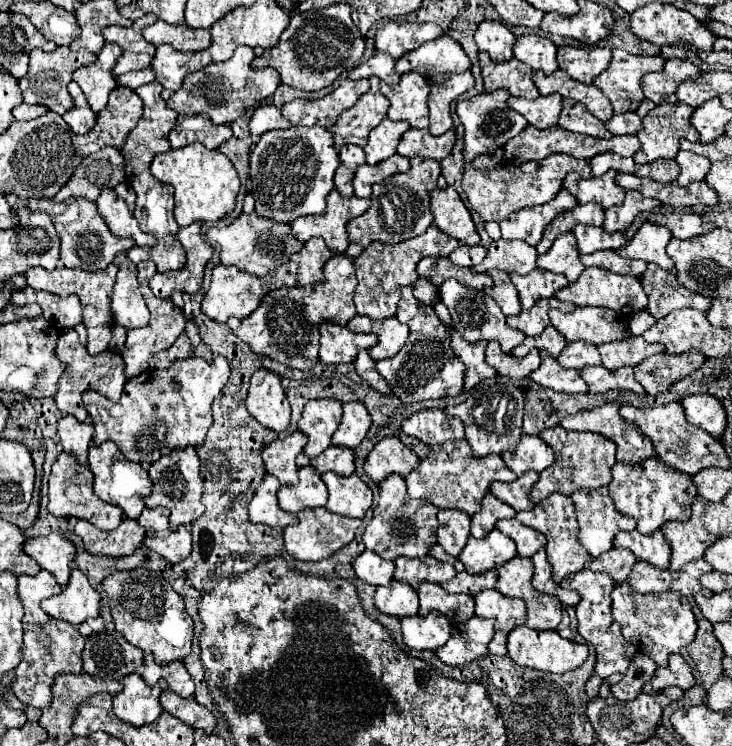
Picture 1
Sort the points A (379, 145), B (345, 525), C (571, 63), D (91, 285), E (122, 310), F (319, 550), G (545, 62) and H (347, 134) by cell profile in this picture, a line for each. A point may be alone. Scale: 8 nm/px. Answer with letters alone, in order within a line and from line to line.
A
B F
C
D
E
G
H

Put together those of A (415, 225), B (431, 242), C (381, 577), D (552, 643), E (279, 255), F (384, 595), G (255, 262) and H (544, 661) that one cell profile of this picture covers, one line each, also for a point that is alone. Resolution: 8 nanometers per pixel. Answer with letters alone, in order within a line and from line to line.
A
B
C
D H
E G
F

